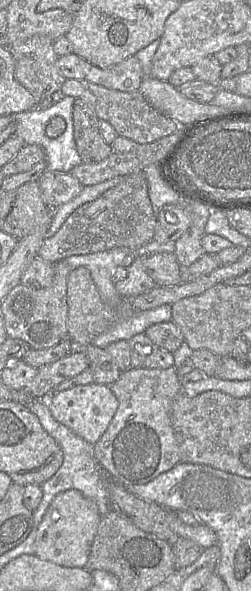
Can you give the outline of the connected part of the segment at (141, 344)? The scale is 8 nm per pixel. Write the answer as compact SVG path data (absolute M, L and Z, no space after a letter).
M145 333L135 335L128 342L131 368L167 369L174 366L172 353L159 348Z

